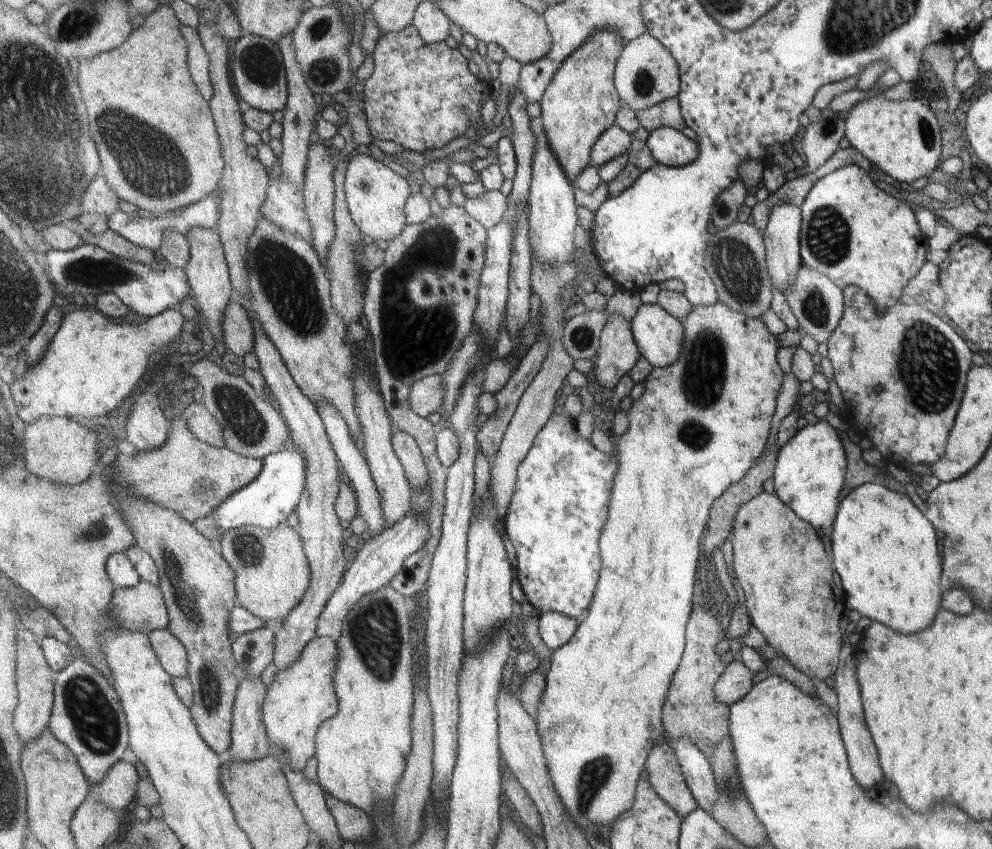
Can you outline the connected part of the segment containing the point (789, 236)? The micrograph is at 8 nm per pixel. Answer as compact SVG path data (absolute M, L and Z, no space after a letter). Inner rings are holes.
M788 203L774 205L761 236L766 273L775 288L783 291L801 265L798 233L800 208Z

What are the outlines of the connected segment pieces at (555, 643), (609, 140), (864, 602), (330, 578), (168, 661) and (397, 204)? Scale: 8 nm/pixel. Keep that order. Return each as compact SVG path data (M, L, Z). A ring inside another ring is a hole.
M555 612L540 614L539 622L540 638L554 652L566 646L580 628L573 618Z
M618 125L609 128L593 146L592 167L599 168L618 157L627 155L634 140L633 135L624 132L624 129Z
M872 483L860 485L839 502L831 529L831 564L841 579L839 597L846 612L856 610L903 634L931 625L941 594L937 536L906 494Z
M254 317L251 318L256 332L255 354L260 364L259 371L265 378L273 395L272 398L282 411L283 418L289 426L292 442L308 460L308 486L296 513L300 519L298 532L304 540L305 551L308 554L309 563L312 565L312 584L304 600L287 619L281 623L273 621L269 625L276 635L274 665L278 672L281 672L295 665L302 658L305 648L318 637L316 631L320 615L327 607L331 596L342 584L348 570L347 560L345 560L346 541L343 540L345 536L343 536L343 528L341 528L343 524L336 512L342 484L340 482L341 470L339 470L341 464L331 445L316 404L299 389L275 344L266 336L261 324Z
M168 629L148 634L161 667L172 678L188 678L190 657L188 649Z
M354 152L349 156L345 189L348 210L355 225L370 241L384 240L391 242L403 234L408 223L406 205L412 196L409 182L393 172L387 162L380 162L375 157Z

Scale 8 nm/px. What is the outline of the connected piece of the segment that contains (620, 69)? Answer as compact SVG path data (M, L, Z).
M646 33L626 44L616 67L616 88L624 105L637 112L679 97L680 77L676 57L651 33Z

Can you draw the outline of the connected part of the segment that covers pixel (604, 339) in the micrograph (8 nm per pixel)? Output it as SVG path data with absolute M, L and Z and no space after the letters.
M612 317L602 331L600 348L593 360L595 377L611 393L641 357L630 323L624 317Z

